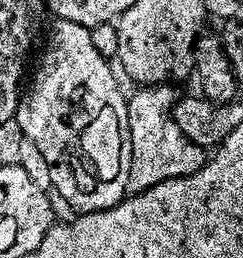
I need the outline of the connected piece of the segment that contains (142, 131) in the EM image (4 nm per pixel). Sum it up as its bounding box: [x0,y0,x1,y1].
[126,86,205,193]

